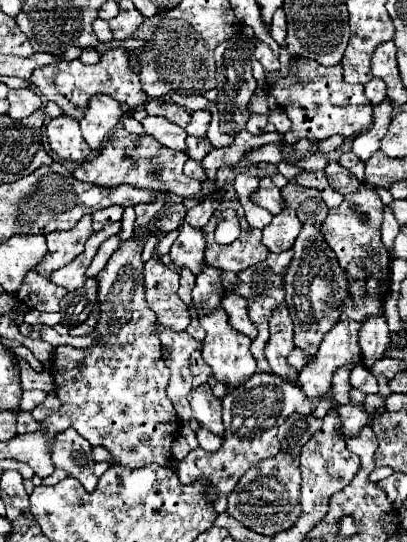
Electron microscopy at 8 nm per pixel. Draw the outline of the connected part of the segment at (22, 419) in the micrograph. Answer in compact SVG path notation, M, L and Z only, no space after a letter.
M19 412L17 414L17 434L37 432L37 430L41 430L41 424L29 412Z

